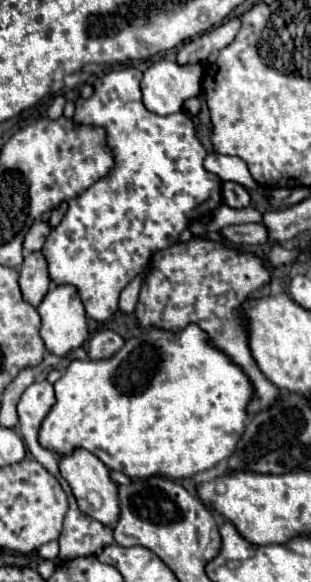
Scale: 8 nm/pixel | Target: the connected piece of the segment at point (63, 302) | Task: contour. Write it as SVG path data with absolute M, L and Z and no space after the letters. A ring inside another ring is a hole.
M50 286L48 294L44 296L44 300L38 306L38 314L42 318L42 328L40 328L40 336L46 344L46 348L58 356L68 354L70 350L78 348L84 344L84 340L88 338L88 324L86 324L86 312L82 306L82 300L78 296L78 290L74 286Z

